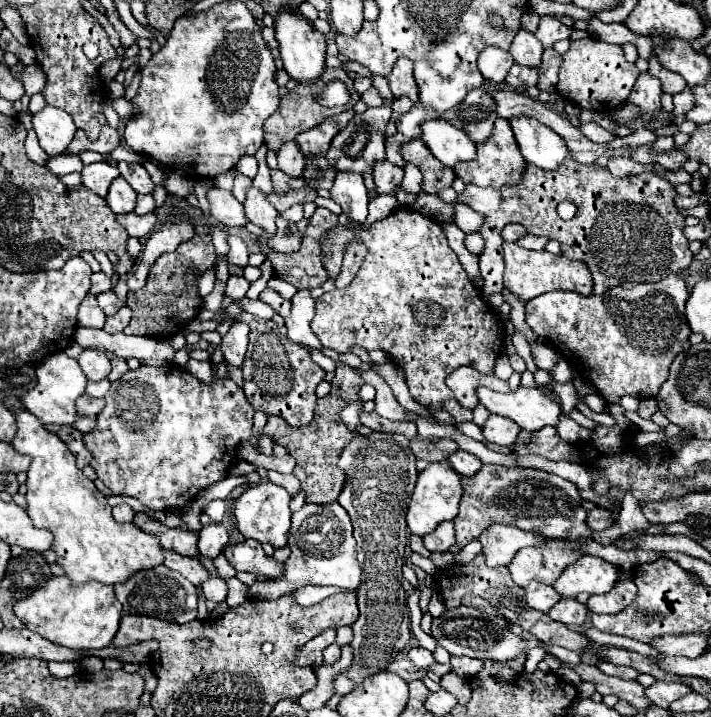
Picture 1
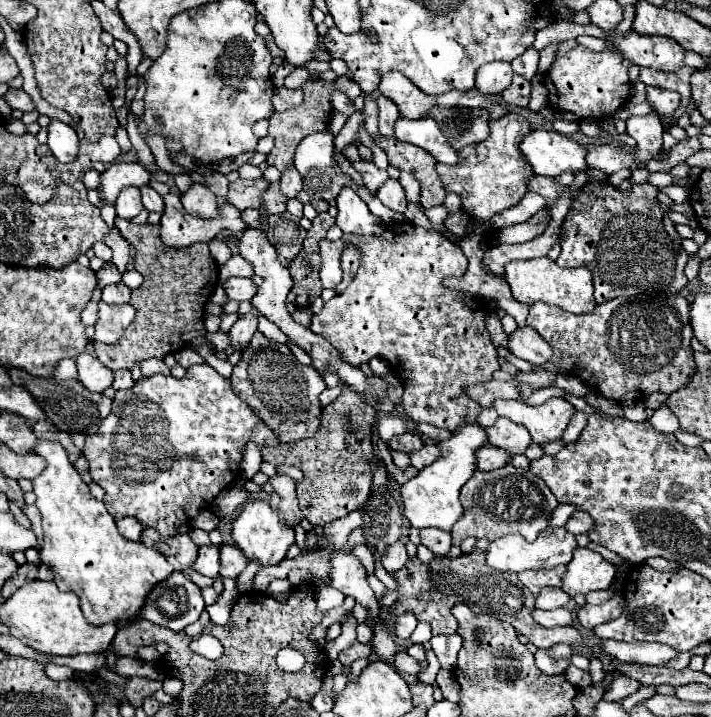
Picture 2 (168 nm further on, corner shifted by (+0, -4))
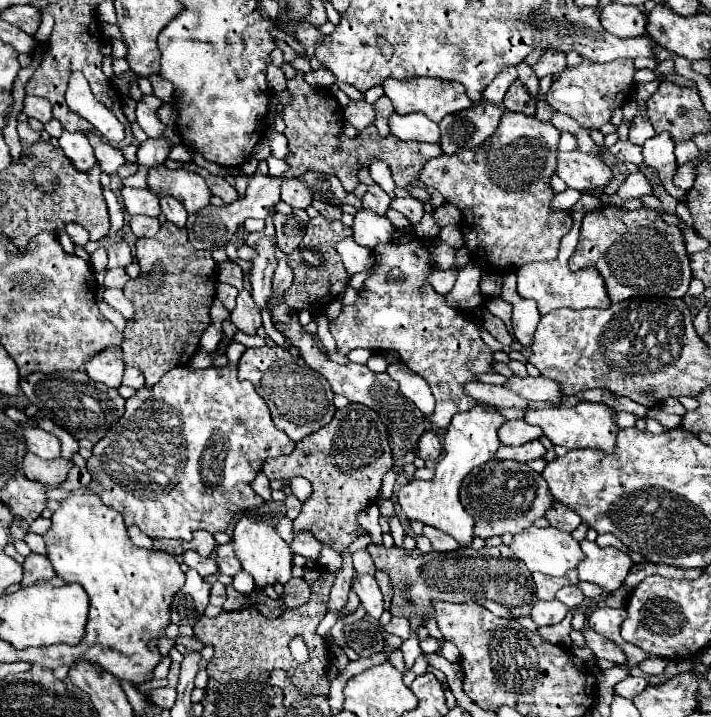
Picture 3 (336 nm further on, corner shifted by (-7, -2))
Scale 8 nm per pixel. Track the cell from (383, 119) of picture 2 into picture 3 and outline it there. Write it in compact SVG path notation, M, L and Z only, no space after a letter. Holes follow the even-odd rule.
M381 96L377 102L375 102L375 108L377 108L377 120L375 120L375 126L379 130L379 134L387 136L389 134L389 126L387 126L387 120L389 116L395 112L391 100L387 96Z

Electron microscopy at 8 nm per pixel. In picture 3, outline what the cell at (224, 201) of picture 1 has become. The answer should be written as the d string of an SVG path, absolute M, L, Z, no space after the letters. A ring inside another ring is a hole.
M165 166L153 168L147 182L153 192L177 198L189 214L199 212L211 202L211 190L207 188L205 180L189 170L169 170Z

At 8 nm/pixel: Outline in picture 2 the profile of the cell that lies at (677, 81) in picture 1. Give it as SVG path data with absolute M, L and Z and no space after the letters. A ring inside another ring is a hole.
M646 88L646 100L652 106L652 112L662 120L664 130L672 126L672 116L680 108L680 94L664 88Z

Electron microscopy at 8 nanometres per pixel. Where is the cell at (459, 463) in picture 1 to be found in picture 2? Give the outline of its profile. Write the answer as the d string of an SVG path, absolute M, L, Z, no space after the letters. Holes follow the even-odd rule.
M484 446L482 450L478 450L478 470L496 470L496 468L502 468L504 464L508 464L512 458L512 454L508 454L506 450L500 450L500 448L494 448L494 446Z

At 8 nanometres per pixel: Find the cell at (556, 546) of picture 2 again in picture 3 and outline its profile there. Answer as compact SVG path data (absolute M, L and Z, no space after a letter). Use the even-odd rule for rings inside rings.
M531 526L529 530L515 534L509 548L517 560L527 564L529 572L541 572L547 576L563 576L567 570L577 568L577 564L585 558L579 542L569 532L559 532L559 528L535 528L535 526Z

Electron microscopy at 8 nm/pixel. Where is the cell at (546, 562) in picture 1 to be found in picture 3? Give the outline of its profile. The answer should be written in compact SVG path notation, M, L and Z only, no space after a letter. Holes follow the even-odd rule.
M541 572L533 574L535 580L535 588L537 588L537 598L539 600L553 600L555 592L567 584L571 584L569 576L561 576L561 578L553 578L553 576L545 576Z

